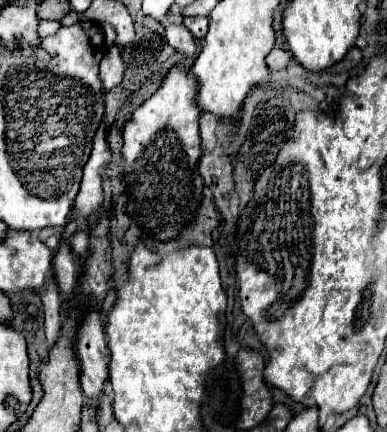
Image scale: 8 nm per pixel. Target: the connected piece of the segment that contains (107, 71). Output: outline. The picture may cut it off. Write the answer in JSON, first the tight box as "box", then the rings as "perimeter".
{"box":[101,46,123,90],"perimeter":[[[115,46],[107,48],[103,60],[101,60],[101,82],[103,82],[103,88],[105,90],[111,90],[113,86],[117,86],[123,78],[123,60],[121,60],[121,54]]]}

